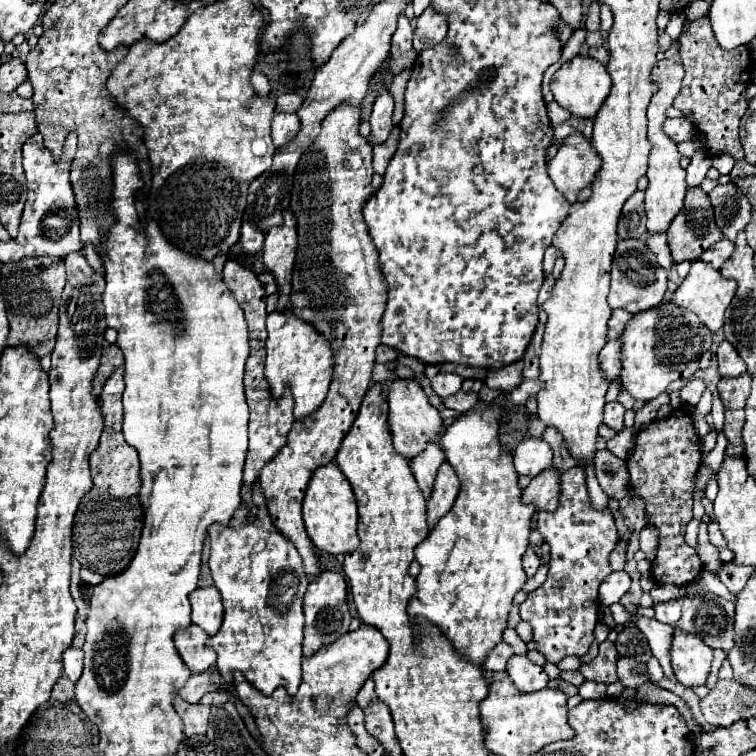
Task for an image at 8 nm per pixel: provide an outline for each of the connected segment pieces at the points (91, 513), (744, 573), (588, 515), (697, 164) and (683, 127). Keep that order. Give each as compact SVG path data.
M121 367L107 379L101 393L105 429L101 433L99 447L91 453L93 489L81 499L73 525L73 557L85 569L99 573L103 577L113 577L129 567L129 561L135 557L141 539L141 529L143 529L143 509L137 497L141 489L139 455L123 439L121 433L123 389L125 389L125 381L123 381L123 367Z
M731 562L723 563L717 575L719 575L719 579L727 585L727 589L737 595L737 593L745 587L747 579L749 579L753 573L755 573L755 569L753 569L752 566L735 565Z
M573 467L563 473L561 477L561 499L559 507L555 511L539 511L537 515L537 531L543 535L543 539L551 545L551 561L549 561L549 575L545 583L531 591L527 601L521 603L521 619L527 621L533 629L533 641L537 643L537 651L545 655L549 663L559 663L567 655L585 655L593 643L593 629L599 623L601 603L597 597L597 589L601 581L611 573L609 565L609 553L615 549L619 535L615 527L615 519L609 507L595 509L591 505L591 497L587 493L587 481L585 481L585 469Z
M697 151L687 167L687 185L699 187L699 183L707 177L707 171L711 169L711 157L705 151Z
M681 117L681 119L665 119L665 121L663 121L663 131L665 131L675 143L681 143L681 141L693 139L695 127L693 127L691 121L687 121L685 117Z

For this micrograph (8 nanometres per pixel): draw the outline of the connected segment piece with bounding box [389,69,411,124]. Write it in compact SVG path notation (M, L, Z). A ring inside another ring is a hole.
M403 69L399 75L395 75L393 83L389 85L389 93L393 95L395 102L392 117L394 124L399 124L404 116L404 95L409 75L411 75L411 69Z

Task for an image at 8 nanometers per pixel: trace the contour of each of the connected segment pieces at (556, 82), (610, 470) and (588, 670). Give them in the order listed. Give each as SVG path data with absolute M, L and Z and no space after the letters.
M575 55L571 61L563 63L561 69L553 75L553 81L551 81L551 91L555 95L555 101L563 109L571 111L573 115L589 117L589 119L603 105L603 101L609 95L609 89L611 89L611 77L609 77L607 69L597 59L593 59L589 55Z
M597 451L595 471L603 491L615 499L623 499L629 491L629 471L625 459L615 457L611 451Z
M603 641L599 645L599 655L591 663L583 663L579 671L587 681L599 683L615 683L617 681L617 649L611 641Z

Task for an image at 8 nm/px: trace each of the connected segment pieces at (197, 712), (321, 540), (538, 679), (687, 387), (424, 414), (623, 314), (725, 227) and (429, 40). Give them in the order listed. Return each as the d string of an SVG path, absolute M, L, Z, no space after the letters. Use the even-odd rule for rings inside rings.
M175 697L173 707L183 721L183 731L187 737L207 731L209 719L209 707L207 705L201 705L201 703L191 705L191 703L183 701L181 697Z
M327 463L315 469L309 481L305 499L303 499L303 521L313 545L321 551L339 555L339 553L349 553L359 547L359 537L355 533L357 529L355 495L349 481L345 479L345 475L335 463Z
M513 655L507 663L509 679L515 683L515 687L523 693L541 691L547 687L549 677L543 671L543 667L529 661L527 655Z
M693 379L693 381L687 381L681 389L681 399L685 403L699 403L701 399L701 393L705 391L705 383L699 381L699 379Z
M397 379L389 385L387 405L389 405L387 423L393 437L393 447L397 453L401 453L407 459L413 459L415 455L419 455L425 449L425 445L435 441L435 437L439 437L439 433L443 431L439 411L429 403L421 385L413 379Z
M615 309L615 311L613 311L613 315L611 315L611 319L609 319L609 331L607 331L607 339L609 339L609 341L611 341L611 339L617 339L617 337L623 333L623 327L627 325L629 317L631 317L631 313L627 313L627 311L623 311L623 309Z
M729 181L727 185L717 185L709 193L709 201L715 211L717 227L729 241L735 241L737 233L743 231L751 221L751 205L747 197L733 181Z
M429 5L423 11L423 15L417 19L415 37L413 37L413 47L417 53L441 43L447 37L447 17L431 7L433 5Z

